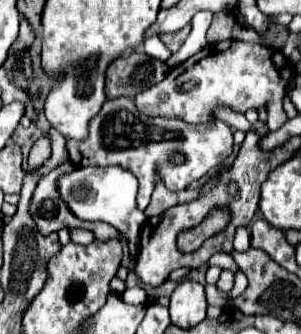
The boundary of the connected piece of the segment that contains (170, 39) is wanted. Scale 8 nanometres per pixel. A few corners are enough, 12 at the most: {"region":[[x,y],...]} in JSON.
{"region":[[191,26],[181,28],[175,34],[163,34],[163,40],[171,52],[183,46]]}

